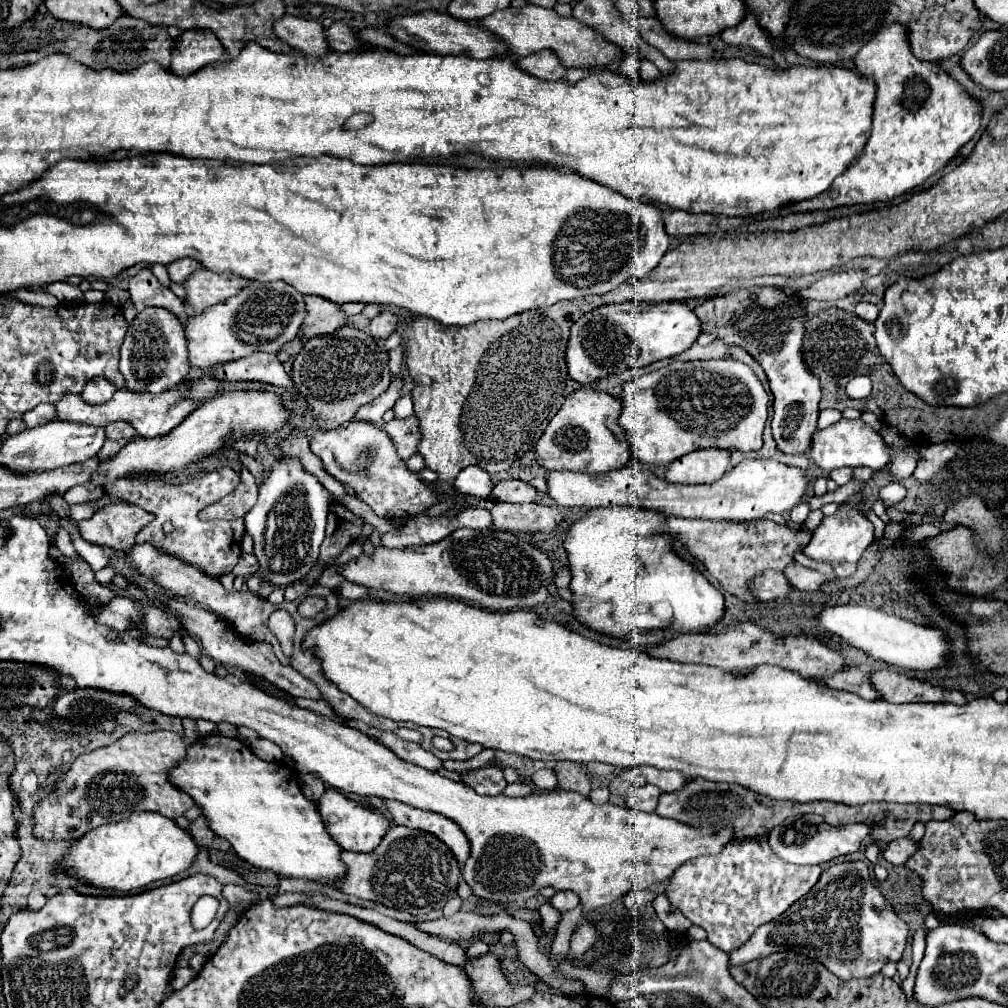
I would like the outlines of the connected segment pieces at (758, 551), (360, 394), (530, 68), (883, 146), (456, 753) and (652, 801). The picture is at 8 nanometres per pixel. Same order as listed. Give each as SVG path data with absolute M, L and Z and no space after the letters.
M670 516L666 530L684 542L690 554L702 560L708 572L722 584L726 592L744 600L756 602L752 592L754 578L766 574L768 570L784 572L794 564L794 556L804 550L810 540L810 532L792 530L790 526L780 526L770 520L756 522L724 522L724 520L686 520Z
M342 326L336 332L310 338L292 362L292 382L306 400L318 430L332 430L352 418L352 414L380 396L392 382L388 352L366 332Z
M540 50L526 58L520 58L518 66L528 74L534 74L544 80L560 80L566 74L566 66L560 62L554 50Z
M896 22L864 44L856 54L856 70L864 76L872 76L878 84L868 146L850 170L836 178L824 194L808 202L790 204L790 212L830 210L836 206L896 198L944 168L958 148L972 140L980 128L984 116L982 102L970 96L966 88L938 64L916 58L910 48L908 26L904 24Z
M432 728L428 730L430 732L430 752L434 752L440 760L468 760L476 754L480 754L484 748L480 744L472 744L472 742L464 742L460 738L450 738L454 742L454 750L452 752L438 752L434 746L432 746L432 736L442 736L442 730L436 730L432 732Z
M646 784L646 786L638 786L638 788L632 788L626 796L626 804L634 810L640 810L640 812L654 812L656 806L658 806L658 798L660 798L662 790L652 786L652 784Z

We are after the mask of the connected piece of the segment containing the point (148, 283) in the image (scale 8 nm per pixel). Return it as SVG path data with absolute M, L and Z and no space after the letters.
M142 268L136 276L130 278L128 292L138 312L142 312L148 306L158 306L158 308L166 308L172 314L176 314L184 326L190 320L184 308L184 300L178 298L170 288L162 286L150 268Z

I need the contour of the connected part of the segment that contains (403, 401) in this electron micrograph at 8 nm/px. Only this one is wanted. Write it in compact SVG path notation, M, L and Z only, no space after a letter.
M410 394L402 396L402 398L400 398L400 402L396 402L396 406L394 406L392 410L394 410L394 414L396 414L396 418L398 418L398 420L406 420L406 418L410 418L410 416L414 414Z

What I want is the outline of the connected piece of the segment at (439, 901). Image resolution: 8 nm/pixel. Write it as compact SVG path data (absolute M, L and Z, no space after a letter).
M392 826L372 852L344 852L344 864L348 866L348 882L340 886L342 892L380 902L416 918L442 910L456 896L462 880L462 866L454 852L434 834L408 826Z

